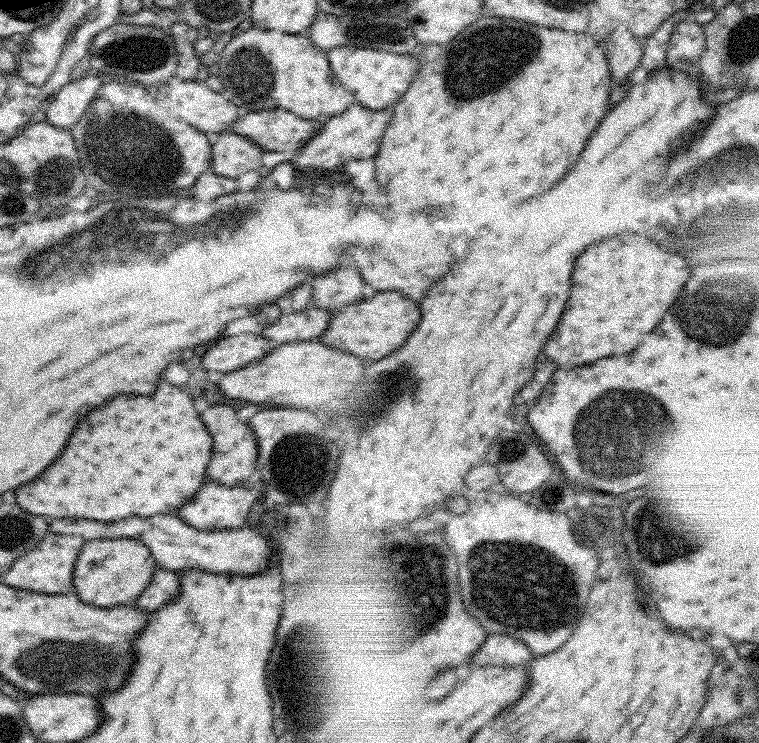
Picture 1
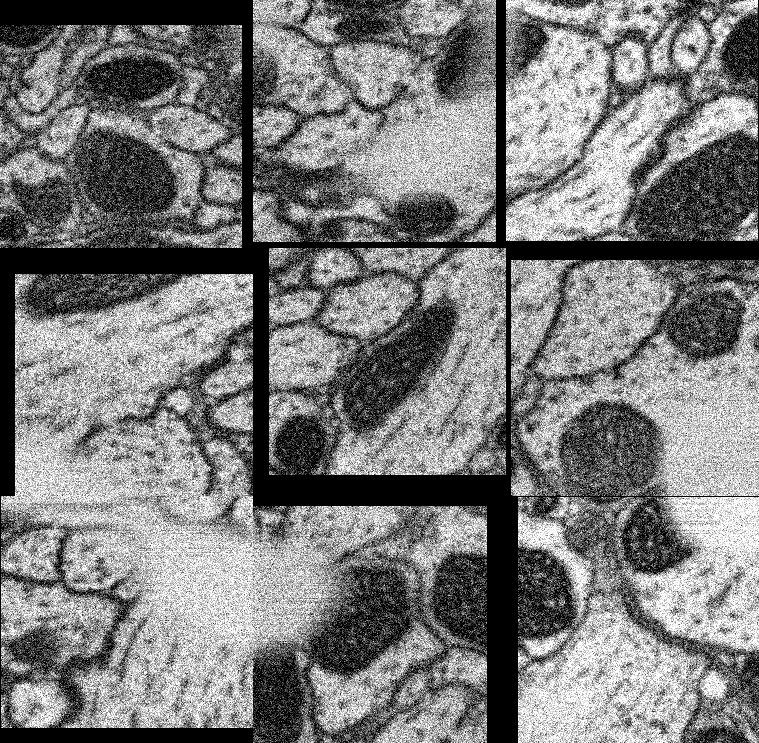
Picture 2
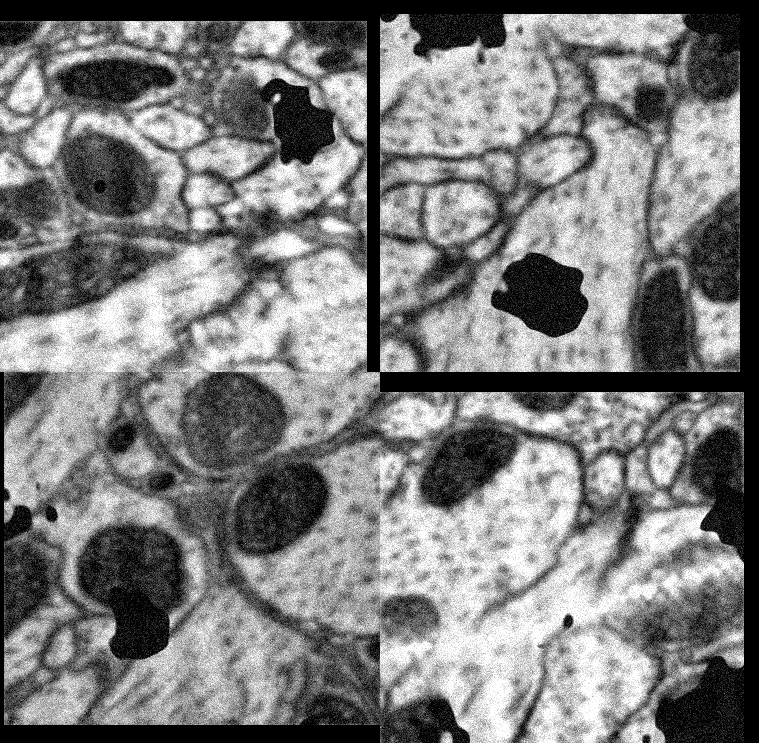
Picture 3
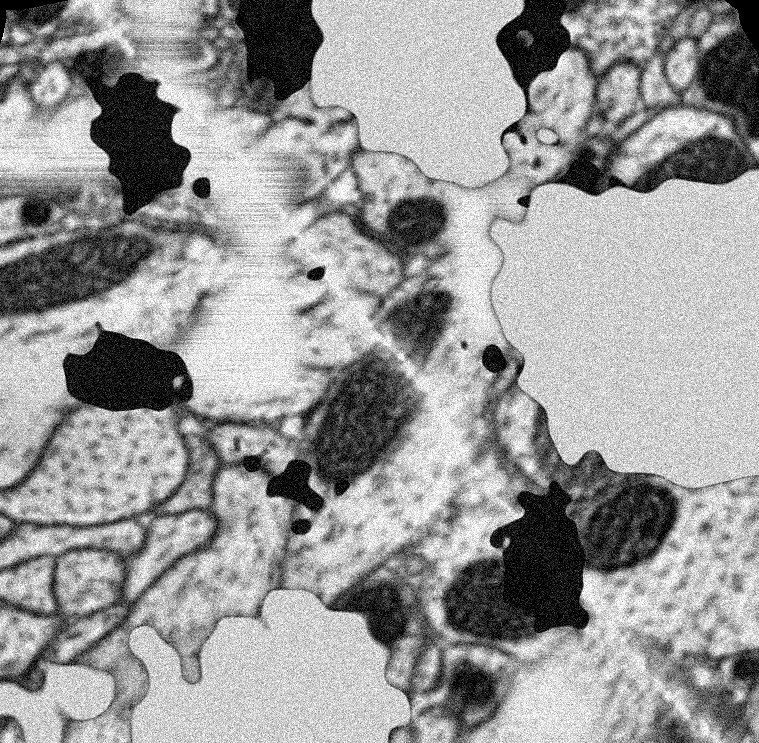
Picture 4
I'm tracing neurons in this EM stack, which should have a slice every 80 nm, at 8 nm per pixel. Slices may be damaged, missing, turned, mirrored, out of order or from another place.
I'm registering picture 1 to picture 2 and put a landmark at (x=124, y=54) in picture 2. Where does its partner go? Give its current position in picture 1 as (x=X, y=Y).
(x=126, y=31)

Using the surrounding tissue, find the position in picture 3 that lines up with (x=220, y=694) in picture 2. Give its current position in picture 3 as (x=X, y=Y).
(x=588, y=347)

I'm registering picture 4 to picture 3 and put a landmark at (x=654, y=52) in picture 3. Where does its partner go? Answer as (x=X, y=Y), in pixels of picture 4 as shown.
(x=291, y=421)

